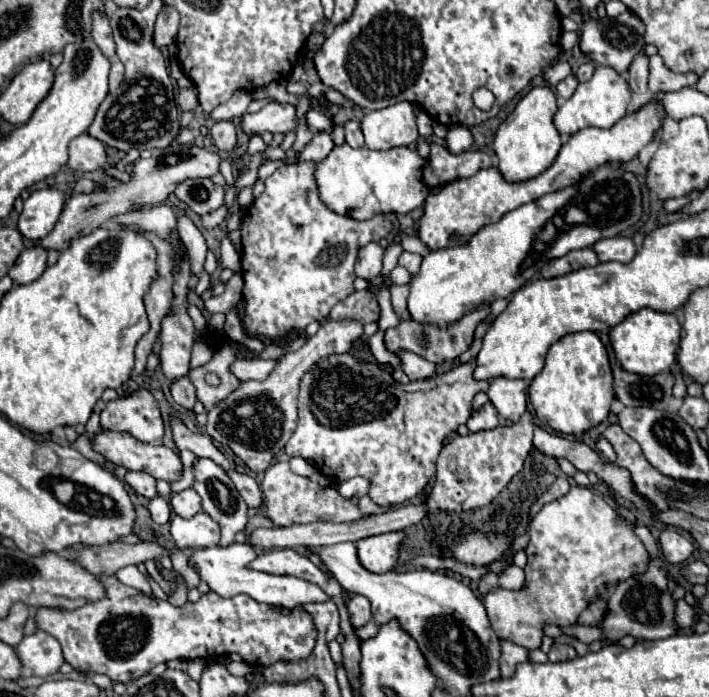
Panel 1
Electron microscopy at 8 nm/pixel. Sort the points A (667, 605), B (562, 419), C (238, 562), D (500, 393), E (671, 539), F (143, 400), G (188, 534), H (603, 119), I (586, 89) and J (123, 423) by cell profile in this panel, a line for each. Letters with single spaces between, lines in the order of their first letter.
A
B
C
D
E
F J
G
H I

